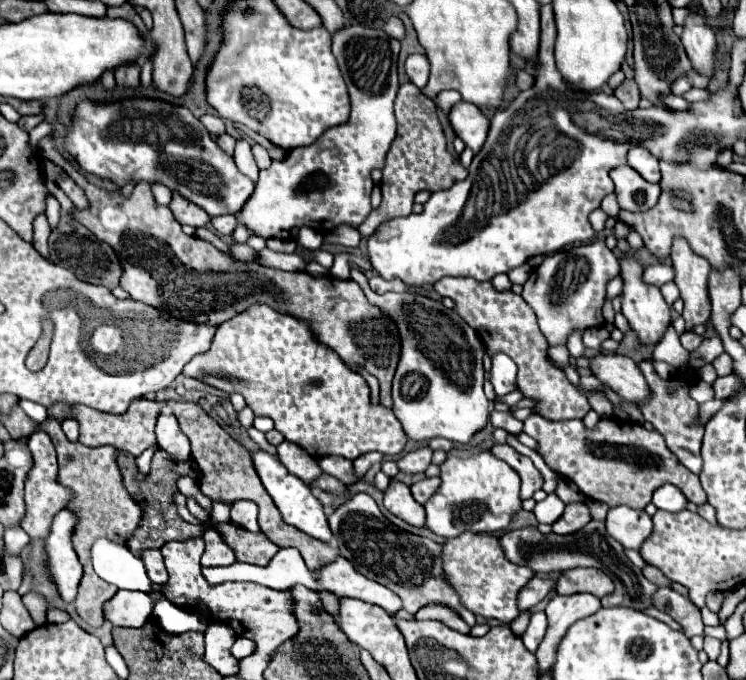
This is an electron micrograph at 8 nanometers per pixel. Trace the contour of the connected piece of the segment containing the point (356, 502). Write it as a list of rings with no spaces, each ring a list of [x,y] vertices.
[[[357,494],[345,500],[345,504],[329,516],[329,526],[337,536],[341,556],[347,558],[357,572],[395,592],[403,600],[403,608],[409,614],[417,614],[419,608],[429,604],[441,604],[457,612],[471,628],[477,624],[475,616],[469,614],[461,602],[457,602],[457,594],[453,594],[441,578],[441,546],[429,538],[421,538],[393,526],[381,514],[371,496]]]

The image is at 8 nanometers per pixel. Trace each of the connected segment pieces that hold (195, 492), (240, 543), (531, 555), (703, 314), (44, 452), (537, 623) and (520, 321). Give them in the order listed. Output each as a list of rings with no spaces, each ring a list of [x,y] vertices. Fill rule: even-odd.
[[[181,476],[181,478],[177,480],[177,488],[181,490],[183,496],[193,498],[201,508],[205,508],[205,510],[211,514],[211,500],[209,500],[201,490],[199,490],[197,480],[193,480],[191,476]]]
[[[213,522],[211,524],[221,538],[229,544],[229,548],[235,552],[237,562],[247,562],[255,566],[266,566],[269,560],[279,552],[273,542],[269,542],[261,532],[249,532],[241,526],[235,526],[233,522]]]
[[[591,520],[583,530],[571,536],[543,536],[537,528],[527,526],[521,530],[513,530],[501,536],[501,546],[511,562],[525,562],[525,566],[533,566],[537,572],[553,572],[553,570],[571,570],[571,568],[597,568],[603,570],[617,588],[615,598],[603,598],[603,606],[627,606],[633,610],[647,610],[653,606],[653,594],[657,586],[649,582],[637,566],[629,562],[623,552],[623,546],[611,538],[605,530],[605,520]]]
[[[675,238],[671,246],[671,262],[677,272],[675,284],[679,286],[681,298],[685,302],[683,318],[687,322],[687,328],[707,324],[709,296],[705,290],[705,282],[711,270],[709,260],[695,254],[685,238]]]
[[[35,432],[29,438],[29,450],[35,458],[35,466],[33,472],[29,472],[27,484],[25,484],[25,518],[21,520],[21,528],[31,536],[31,538],[43,538],[49,532],[51,520],[53,516],[65,508],[65,504],[71,500],[71,490],[67,490],[65,486],[61,486],[57,482],[57,456],[55,456],[55,448],[51,438],[45,432]]]
[[[537,612],[537,614],[531,616],[529,626],[527,626],[525,634],[521,636],[521,640],[523,640],[523,644],[525,644],[525,648],[529,652],[535,652],[537,650],[541,638],[545,636],[545,626],[547,626],[547,618],[545,618],[543,612]]]
[[[441,278],[433,286],[441,296],[447,296],[455,302],[455,312],[475,330],[481,332],[487,354],[505,352],[519,366],[517,386],[523,398],[535,400],[535,410],[539,416],[559,422],[559,420],[583,420],[591,410],[589,400],[579,394],[579,390],[565,378],[565,374],[549,362],[549,344],[539,330],[535,314],[529,310],[527,302],[513,292],[497,292],[491,282],[477,282],[473,278]]]

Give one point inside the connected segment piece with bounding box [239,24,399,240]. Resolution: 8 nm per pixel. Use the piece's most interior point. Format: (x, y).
(328, 184)

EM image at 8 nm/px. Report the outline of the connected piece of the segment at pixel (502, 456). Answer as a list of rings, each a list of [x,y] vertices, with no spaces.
[[[503,444],[503,446],[493,446],[491,454],[503,462],[507,462],[521,478],[521,500],[527,500],[533,496],[535,490],[539,490],[543,486],[543,476],[539,474],[539,470],[533,466],[533,462],[519,454],[517,450],[513,450],[511,446]]]

